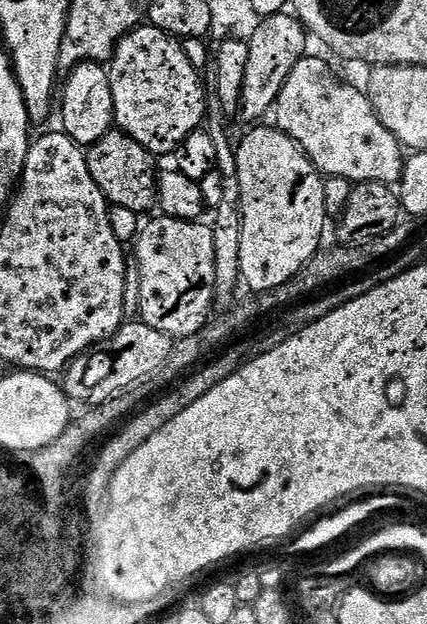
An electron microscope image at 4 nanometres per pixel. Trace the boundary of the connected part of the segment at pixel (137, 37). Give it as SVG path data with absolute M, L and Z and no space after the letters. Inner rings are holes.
M143 23L137 29L122 38L108 69L112 95L114 96L114 124L148 152L155 155L173 154L183 141L203 128L202 120L206 117L206 89L202 86L203 74L188 59L185 48L174 49L170 45L170 36L164 31L155 29L149 23ZM146 41L162 41L162 53L138 53L130 45L146 45Z

